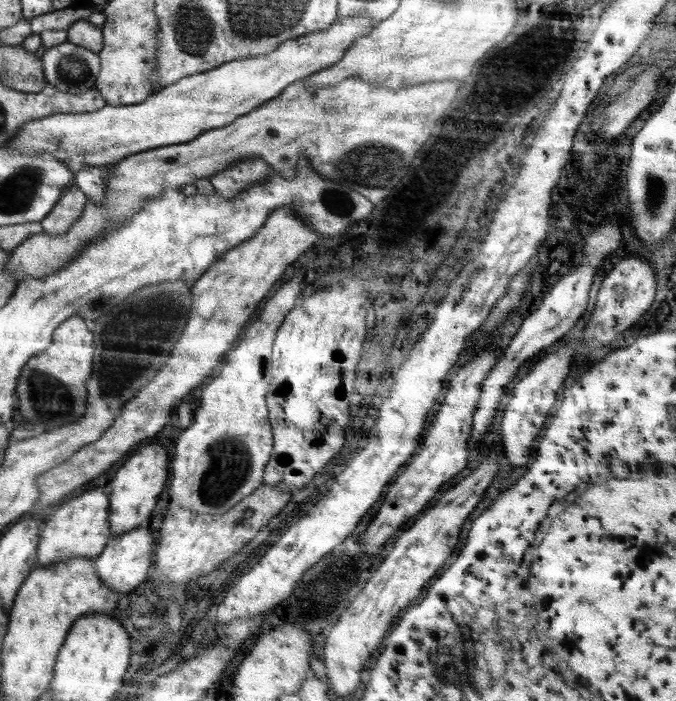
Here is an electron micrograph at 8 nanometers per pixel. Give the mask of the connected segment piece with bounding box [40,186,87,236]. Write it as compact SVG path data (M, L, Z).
M76 186L64 190L50 214L40 221L42 233L52 234L52 236L66 234L84 212L86 200L87 196Z

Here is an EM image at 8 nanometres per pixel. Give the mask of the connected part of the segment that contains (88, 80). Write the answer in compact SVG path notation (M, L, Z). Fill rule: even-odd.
M68 41L44 50L41 60L49 85L67 94L84 94L94 88L101 68L96 53Z

